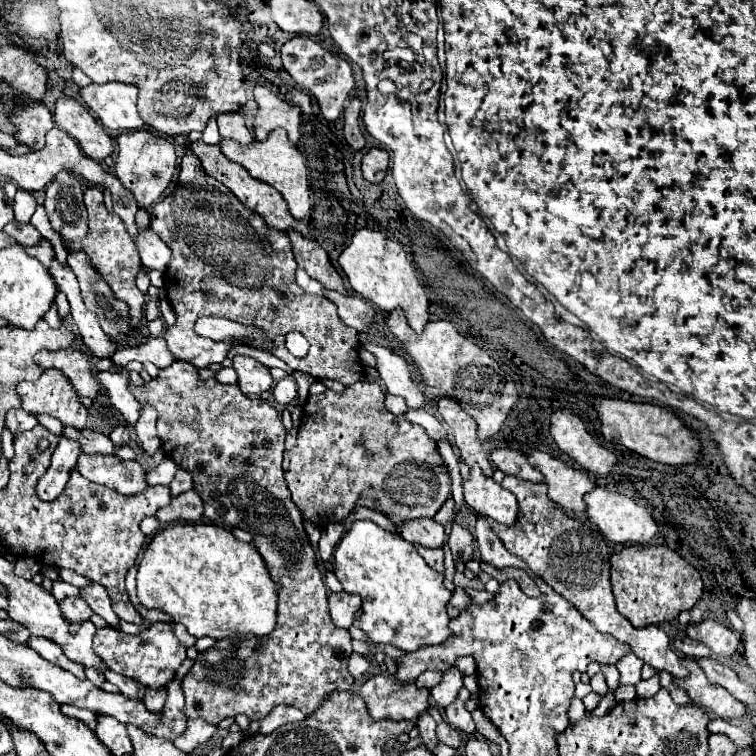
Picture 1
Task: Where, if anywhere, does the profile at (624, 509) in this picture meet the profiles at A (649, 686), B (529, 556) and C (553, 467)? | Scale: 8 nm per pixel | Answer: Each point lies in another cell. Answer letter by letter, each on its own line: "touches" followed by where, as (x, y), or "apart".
A: apart
B: touches (605, 538)
C: touches (584, 497)

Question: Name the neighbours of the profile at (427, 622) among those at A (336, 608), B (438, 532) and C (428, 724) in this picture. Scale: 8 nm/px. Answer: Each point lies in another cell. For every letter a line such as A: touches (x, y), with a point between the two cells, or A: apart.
A: touches (356, 594)
B: touches (406, 540)
C: apart

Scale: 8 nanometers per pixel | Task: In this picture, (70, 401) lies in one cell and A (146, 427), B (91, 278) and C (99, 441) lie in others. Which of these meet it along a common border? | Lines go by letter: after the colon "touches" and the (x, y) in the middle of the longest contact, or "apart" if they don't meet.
A: apart
B: apart
C: touches (74, 427)

